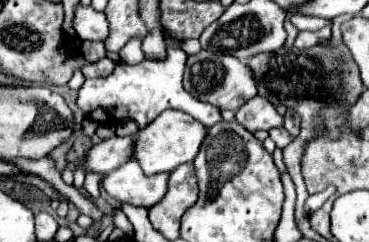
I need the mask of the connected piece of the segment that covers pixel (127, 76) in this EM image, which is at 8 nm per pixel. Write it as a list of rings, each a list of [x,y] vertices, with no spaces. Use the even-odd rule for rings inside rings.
[[[172,47],[168,49],[168,57],[164,61],[142,61],[140,65],[118,63],[108,77],[84,81],[84,85],[78,91],[78,105],[88,119],[94,119],[98,123],[106,123],[108,117],[112,123],[132,119],[140,127],[146,127],[150,121],[156,119],[158,113],[166,109],[178,109],[204,123],[204,127],[210,127],[212,123],[222,121],[220,109],[208,103],[200,103],[188,91],[184,91],[182,73],[186,59],[188,55],[180,47]]]

